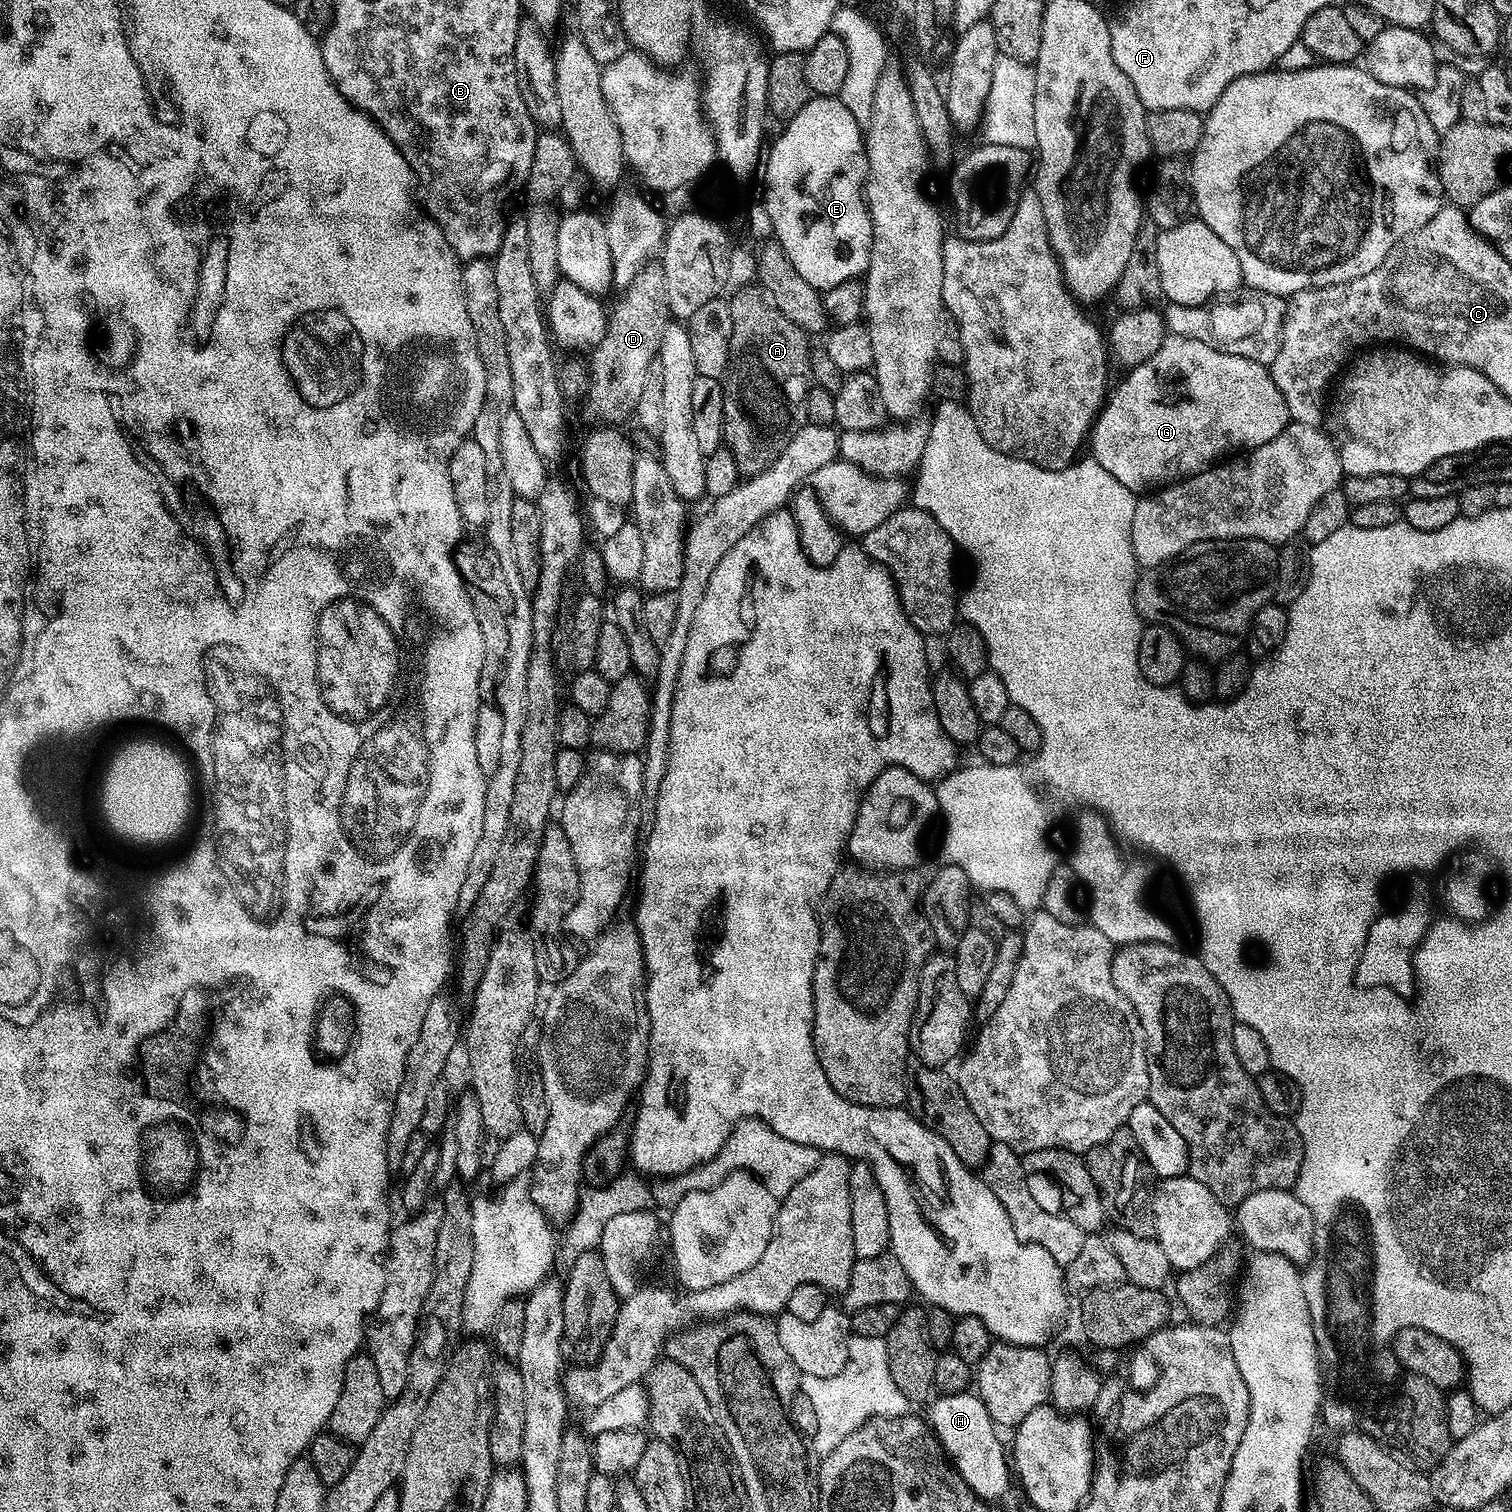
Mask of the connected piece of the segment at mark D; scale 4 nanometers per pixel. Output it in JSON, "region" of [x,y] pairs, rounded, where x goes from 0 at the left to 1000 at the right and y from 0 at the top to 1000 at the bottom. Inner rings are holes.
{"region":[[[433,174],[427,175],[419,187],[412,191],[413,197],[407,204],[404,204],[402,218],[398,226],[396,226],[396,229],[390,233],[392,238],[388,249],[389,270],[399,282],[412,281],[412,278],[420,273],[422,263],[425,263],[425,255],[427,255],[429,247],[432,245],[433,239],[436,234],[438,221],[443,214],[439,178]]]}

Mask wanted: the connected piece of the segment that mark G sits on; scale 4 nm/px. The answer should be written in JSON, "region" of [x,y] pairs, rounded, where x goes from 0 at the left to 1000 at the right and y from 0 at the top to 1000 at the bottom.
{"region":[[[773,222],[771,224],[770,228],[766,231],[766,234],[763,234],[763,237],[758,237],[758,239],[755,239],[755,242],[748,244],[744,249],[746,249],[739,255],[738,260],[737,260],[737,257],[735,261],[732,263],[728,274],[725,276],[721,286],[721,296],[722,294],[721,302],[722,304],[726,305],[729,311],[731,311],[731,313],[739,316],[739,319],[742,319],[742,321],[749,324],[757,324],[760,321],[772,321],[777,318],[784,317],[786,315],[797,312],[813,300],[820,300],[823,298],[827,298],[840,292],[840,290],[845,290],[845,287],[848,287],[849,282],[853,280],[851,271],[851,263],[848,263],[848,258],[845,258],[845,255],[843,255],[841,247],[837,241],[829,239],[827,237],[821,237],[819,234],[811,234],[808,231],[803,231],[803,229],[798,229],[798,226],[790,226],[790,224]]]}

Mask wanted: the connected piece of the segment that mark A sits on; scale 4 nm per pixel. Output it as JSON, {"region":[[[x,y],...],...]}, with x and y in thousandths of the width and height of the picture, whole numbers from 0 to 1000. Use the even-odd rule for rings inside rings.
{"region":[[[502,192],[489,193],[481,198],[483,202],[483,234],[481,245],[478,249],[479,263],[478,276],[479,277],[478,296],[485,300],[490,315],[501,315],[507,311],[517,300],[521,294],[521,289],[534,280],[533,263],[537,247],[537,233],[534,230],[535,220],[531,220],[520,208],[517,208]]]}

